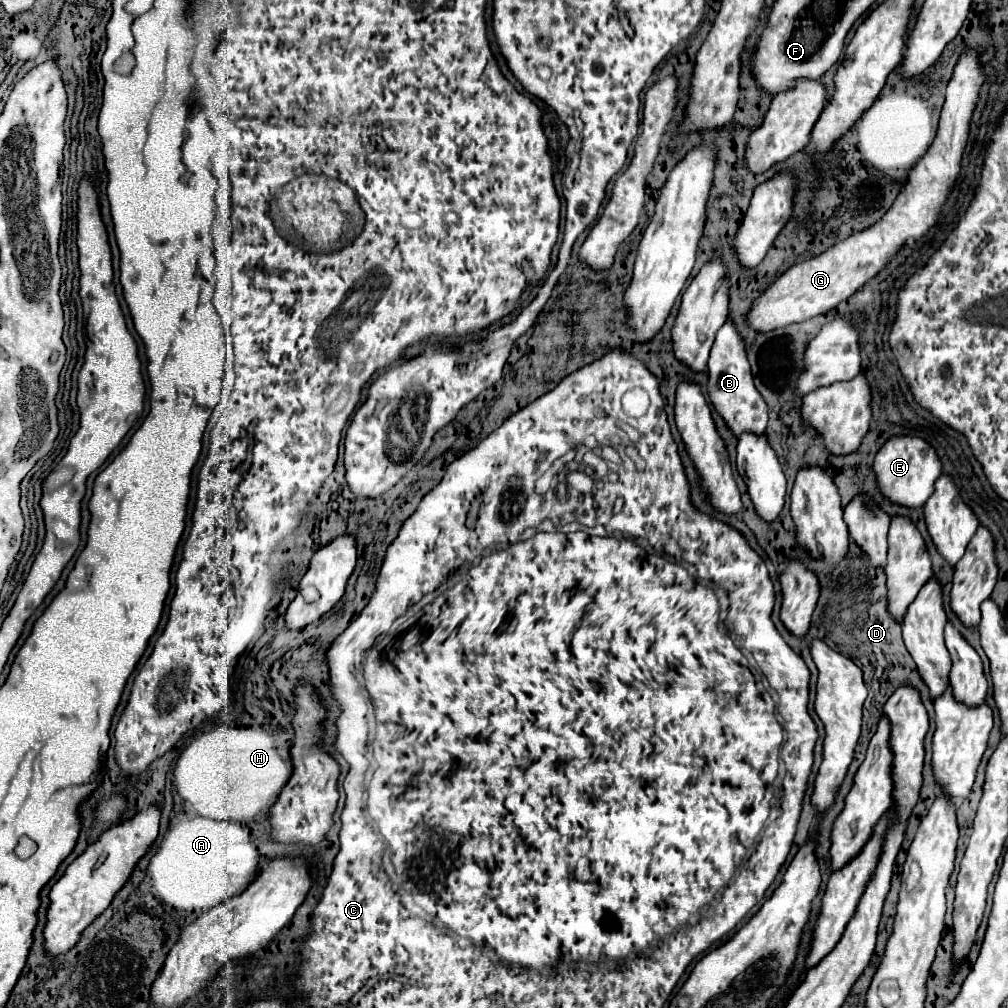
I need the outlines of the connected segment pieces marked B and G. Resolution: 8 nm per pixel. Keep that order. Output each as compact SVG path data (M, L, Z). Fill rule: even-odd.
M725 322L723 328L717 332L715 344L711 348L709 358L709 380L707 380L707 394L711 406L717 410L717 414L725 420L727 428L739 438L743 432L761 436L767 426L767 404L759 396L759 392L753 386L747 354L743 340L735 332L731 322Z
M965 48L961 54L953 78L947 86L947 100L943 104L939 132L933 146L927 154L917 162L917 166L907 174L907 184L897 196L893 208L871 228L849 236L843 242L837 242L823 254L799 262L785 270L749 308L747 324L755 332L777 330L787 324L803 322L833 310L839 302L847 300L853 292L857 292L869 278L873 278L883 266L905 246L907 240L917 240L925 236L939 218L939 208L947 200L953 182L959 174L959 162L969 136L971 114L979 96L979 90L985 82L979 56Z

